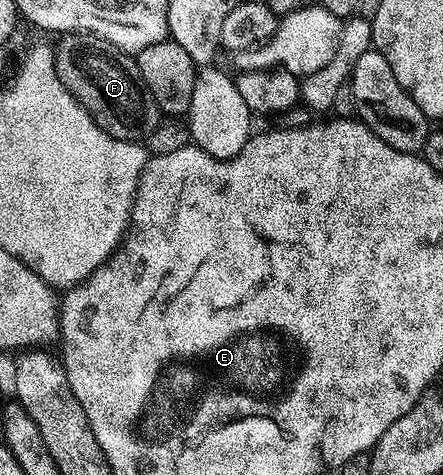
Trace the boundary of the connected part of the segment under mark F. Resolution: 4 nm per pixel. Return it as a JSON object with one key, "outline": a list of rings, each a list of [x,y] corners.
{"outline":[[[100,41],[64,43],[58,47],[60,80],[71,95],[90,113],[92,120],[110,137],[143,144],[162,122],[162,112],[154,97],[144,90],[135,58]]]}

